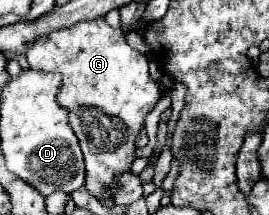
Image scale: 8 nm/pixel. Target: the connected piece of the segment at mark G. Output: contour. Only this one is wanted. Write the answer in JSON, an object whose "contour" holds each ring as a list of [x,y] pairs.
{"contour":[[[103,17],[93,21],[79,21],[71,27],[57,29],[49,35],[39,37],[33,47],[27,51],[29,67],[35,71],[59,73],[63,77],[63,85],[59,89],[59,105],[69,109],[71,127],[79,139],[81,151],[85,155],[85,187],[87,191],[101,199],[103,193],[111,193],[113,181],[121,173],[131,173],[131,165],[137,159],[137,137],[145,127],[145,117],[161,99],[161,87],[147,69],[147,57],[139,51],[131,49],[127,41],[123,41],[123,31],[113,29],[105,23]]]}

